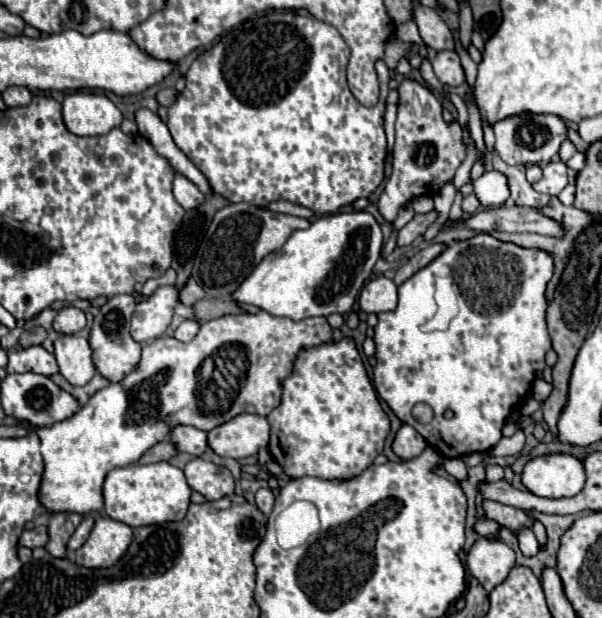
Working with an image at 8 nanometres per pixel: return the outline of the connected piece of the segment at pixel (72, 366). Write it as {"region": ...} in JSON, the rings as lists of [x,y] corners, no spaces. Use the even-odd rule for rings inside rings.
{"region":[[[59,335],[53,341],[53,355],[59,363],[59,373],[71,385],[85,385],[97,371],[91,361],[91,349],[85,337]]]}

